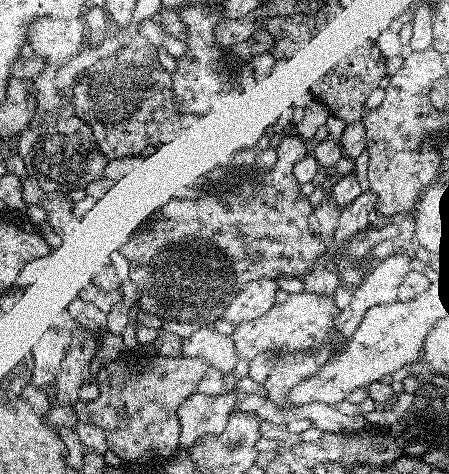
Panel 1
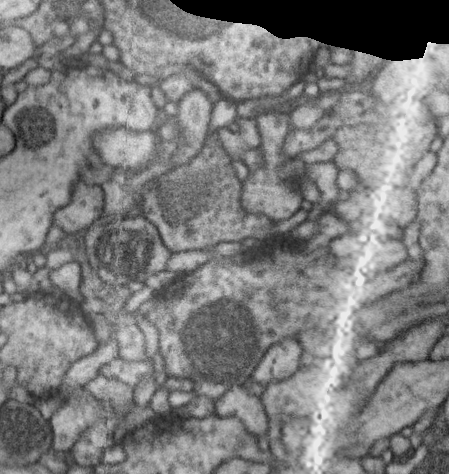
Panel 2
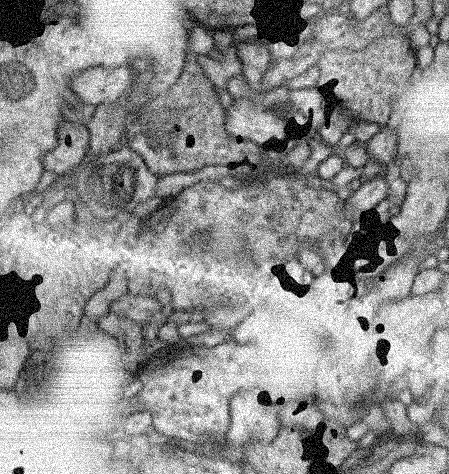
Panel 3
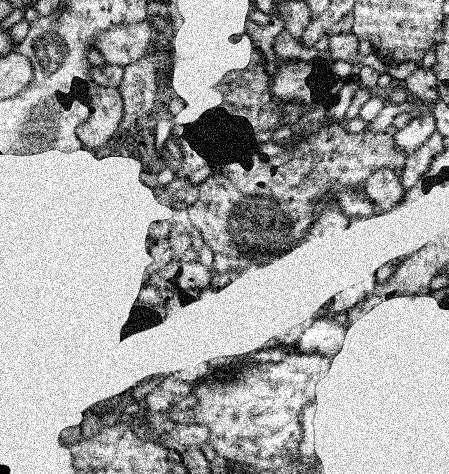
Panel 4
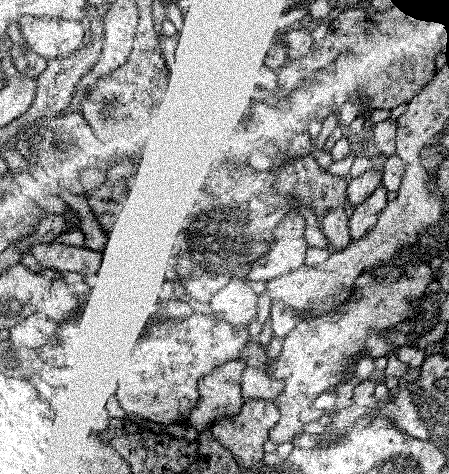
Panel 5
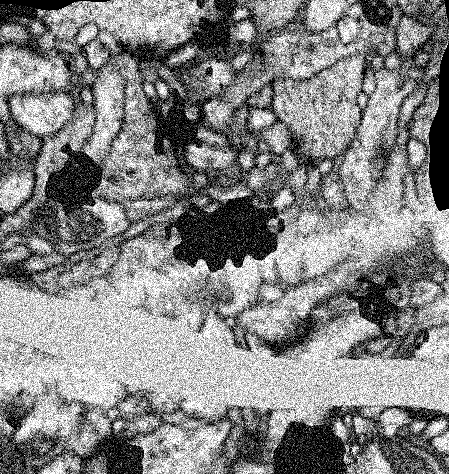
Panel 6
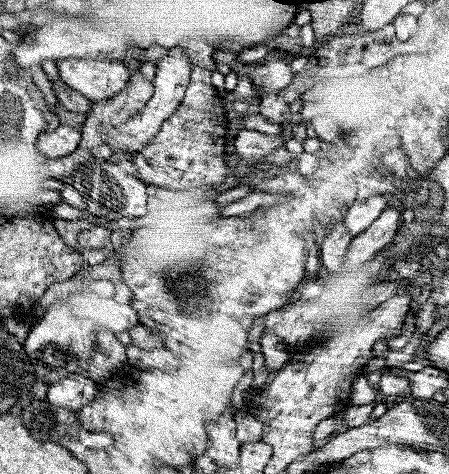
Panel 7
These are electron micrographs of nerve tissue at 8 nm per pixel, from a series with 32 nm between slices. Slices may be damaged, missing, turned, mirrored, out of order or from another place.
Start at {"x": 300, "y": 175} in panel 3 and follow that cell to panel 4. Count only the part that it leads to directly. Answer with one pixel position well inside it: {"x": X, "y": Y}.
{"x": 250, "y": 216}

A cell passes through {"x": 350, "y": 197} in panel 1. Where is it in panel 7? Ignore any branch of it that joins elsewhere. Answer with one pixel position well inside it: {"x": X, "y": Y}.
{"x": 358, "y": 218}

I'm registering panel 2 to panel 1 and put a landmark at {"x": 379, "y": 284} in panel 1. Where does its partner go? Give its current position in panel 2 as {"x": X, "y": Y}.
{"x": 411, "y": 341}

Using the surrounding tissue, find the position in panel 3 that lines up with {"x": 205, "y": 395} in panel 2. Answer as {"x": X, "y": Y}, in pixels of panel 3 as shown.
{"x": 221, "y": 323}

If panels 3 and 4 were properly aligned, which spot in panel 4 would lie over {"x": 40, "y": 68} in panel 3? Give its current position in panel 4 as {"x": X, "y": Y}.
{"x": 72, "y": 34}

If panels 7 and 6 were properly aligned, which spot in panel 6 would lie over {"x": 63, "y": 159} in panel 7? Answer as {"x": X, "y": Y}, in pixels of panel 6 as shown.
{"x": 20, "y": 210}

